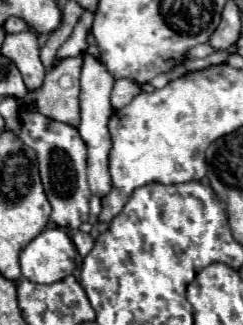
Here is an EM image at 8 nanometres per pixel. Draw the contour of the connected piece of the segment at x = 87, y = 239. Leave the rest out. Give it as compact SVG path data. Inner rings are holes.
M77 231L77 233L75 233L73 243L75 243L75 247L77 247L77 251L79 251L81 257L85 257L85 255L93 249L93 245L95 245L93 237L91 237L89 233L83 233L83 231Z

